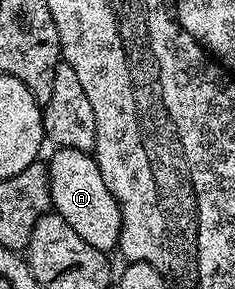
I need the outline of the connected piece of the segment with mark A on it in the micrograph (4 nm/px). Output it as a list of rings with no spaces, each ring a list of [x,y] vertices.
[[[61,146],[54,152],[57,153],[47,160],[52,211],[62,216],[67,226],[83,238],[83,242],[91,242],[91,246],[100,252],[112,253],[112,248],[114,251],[121,242],[121,208],[107,186],[96,159],[72,146]]]

